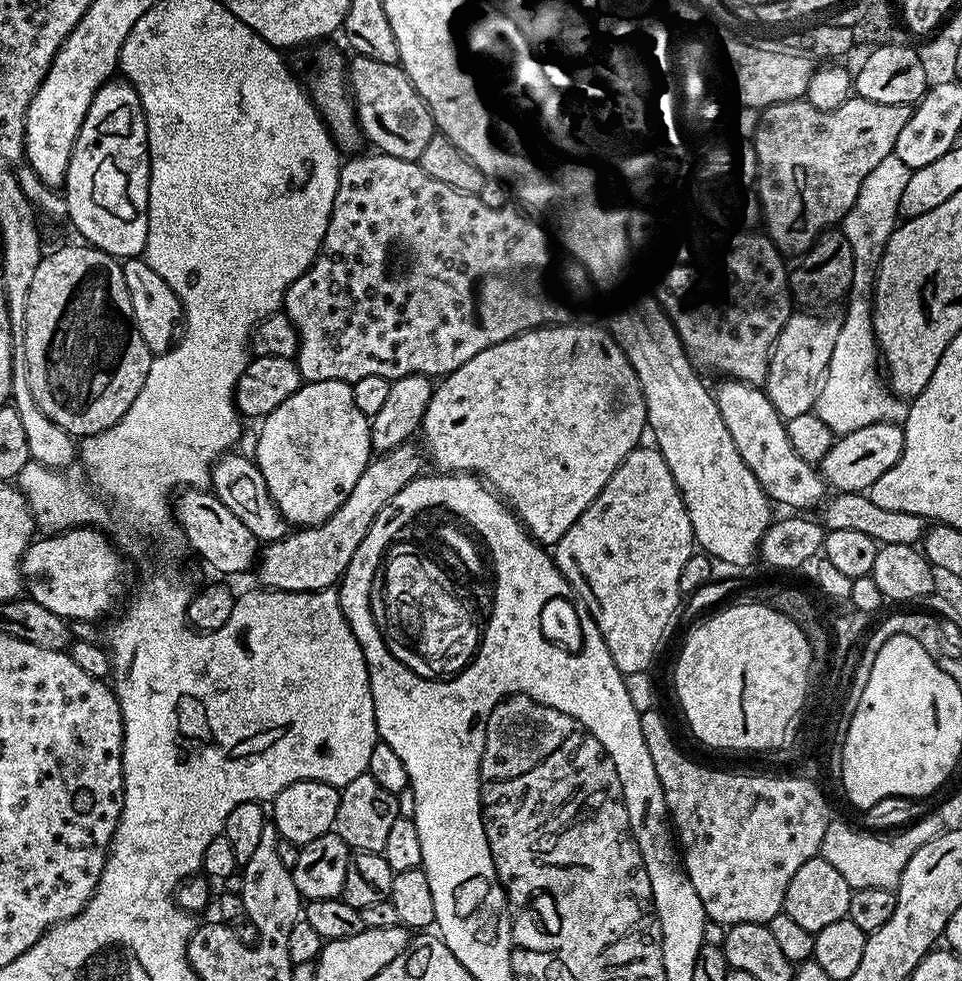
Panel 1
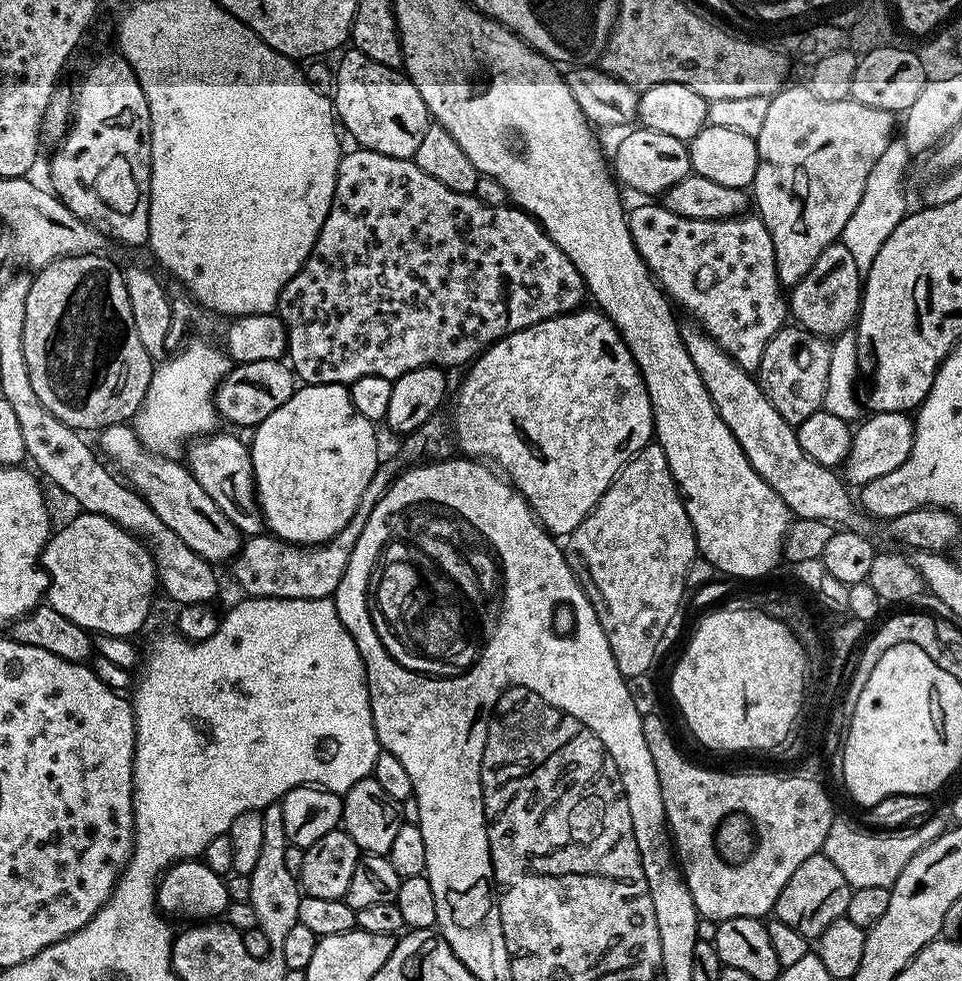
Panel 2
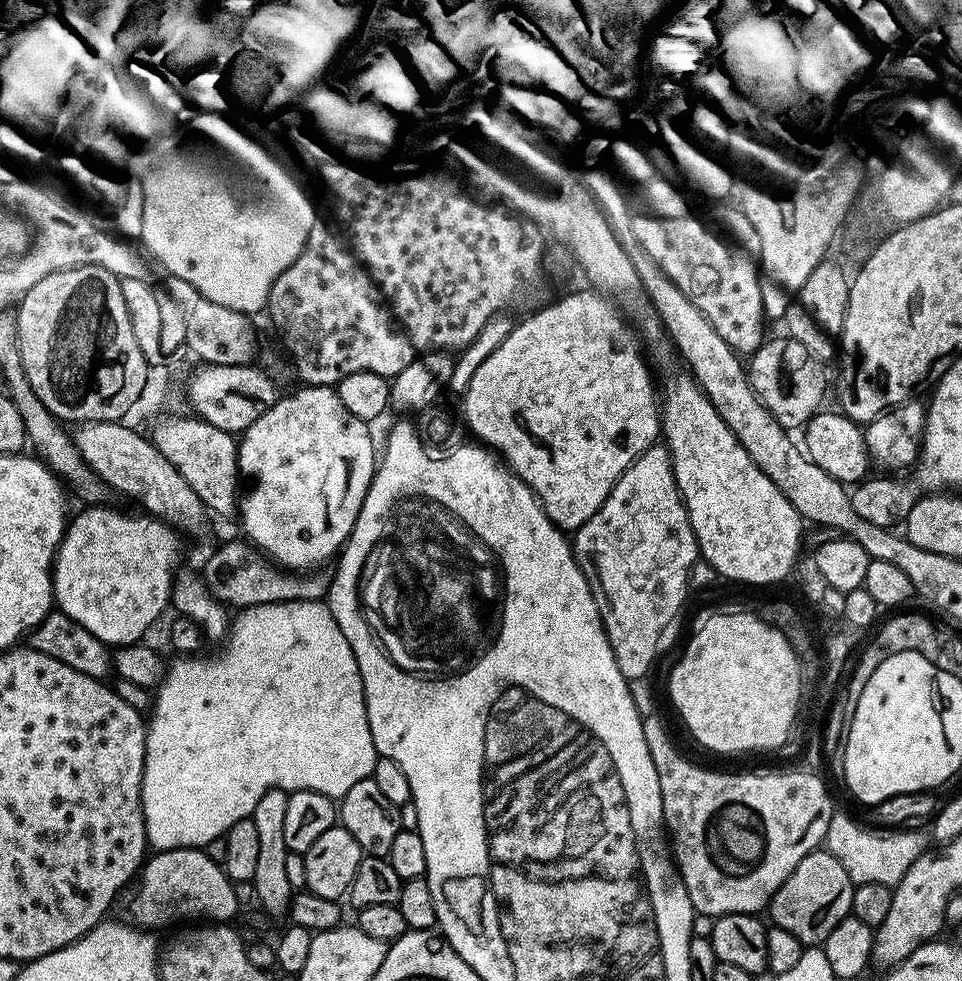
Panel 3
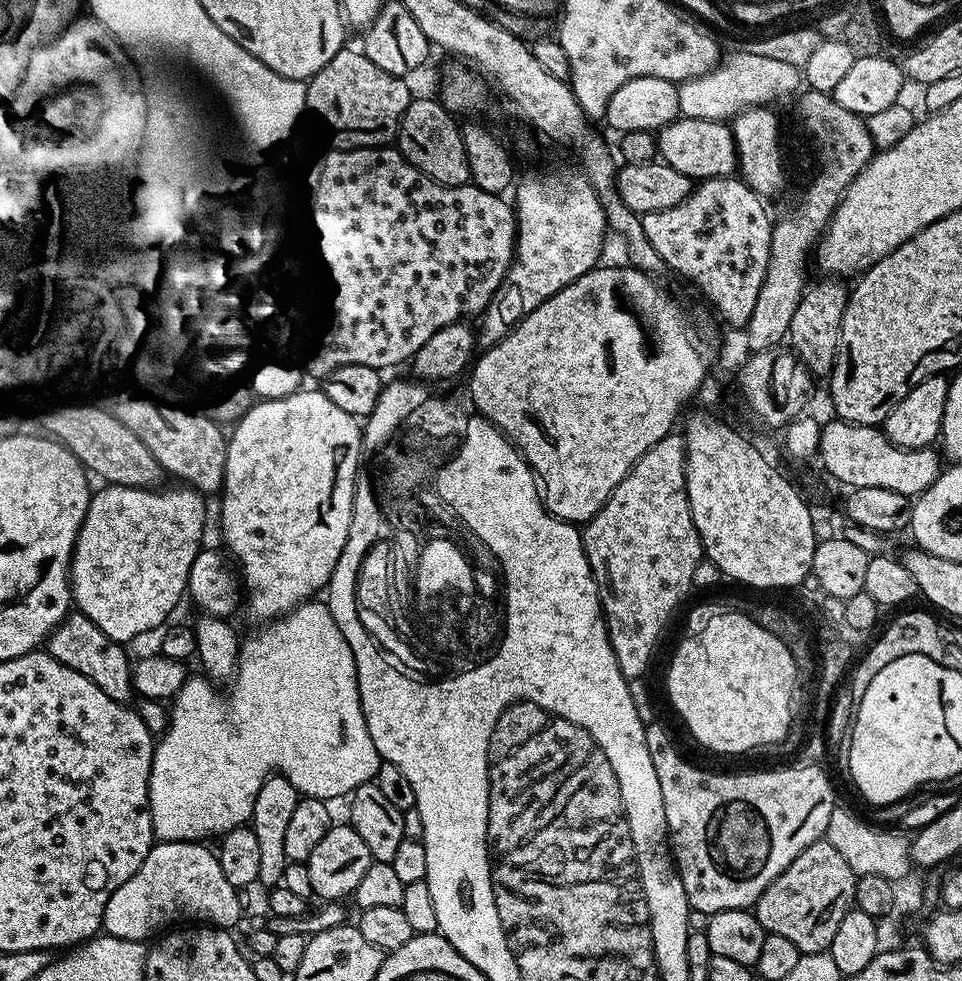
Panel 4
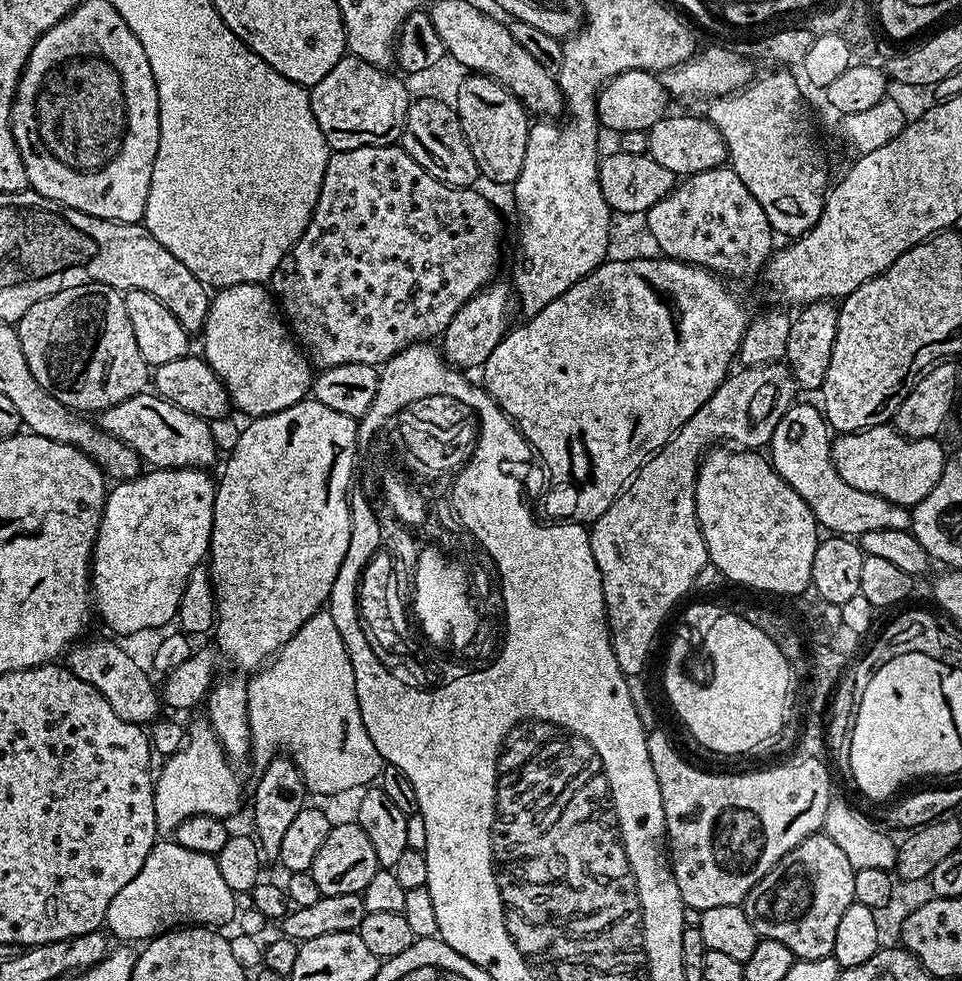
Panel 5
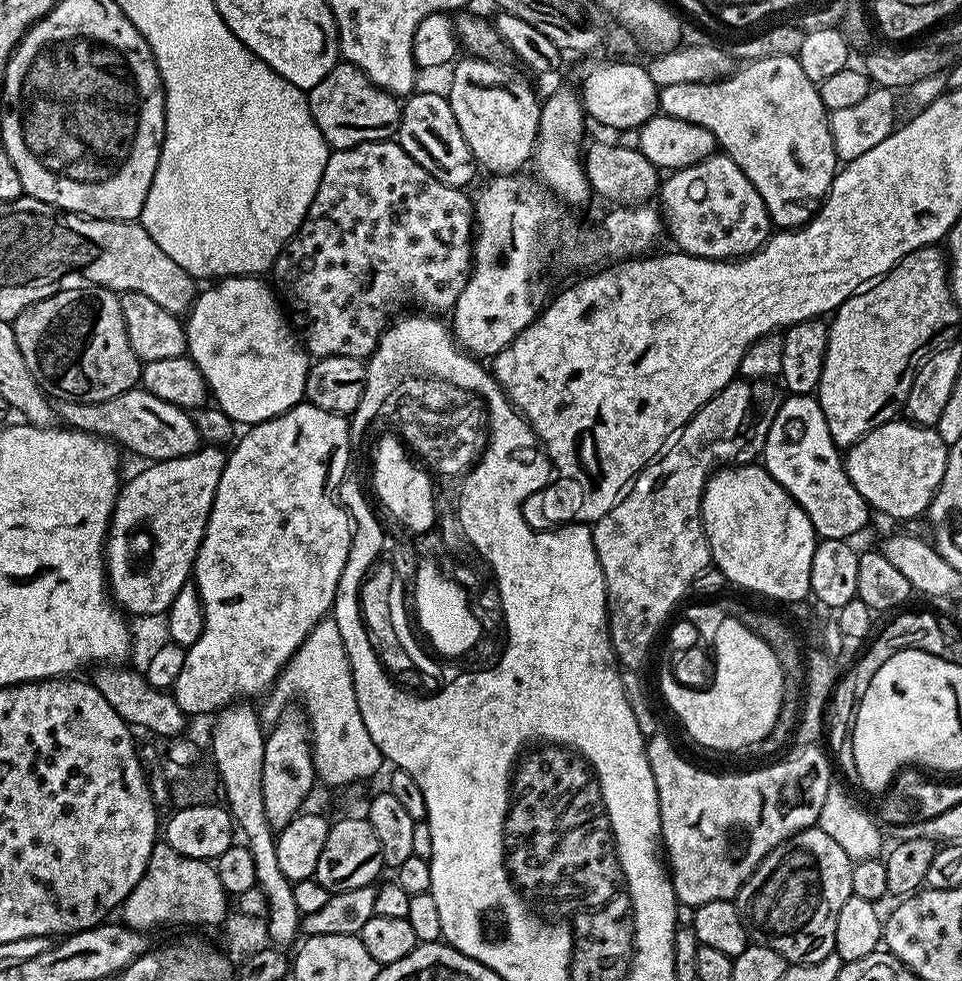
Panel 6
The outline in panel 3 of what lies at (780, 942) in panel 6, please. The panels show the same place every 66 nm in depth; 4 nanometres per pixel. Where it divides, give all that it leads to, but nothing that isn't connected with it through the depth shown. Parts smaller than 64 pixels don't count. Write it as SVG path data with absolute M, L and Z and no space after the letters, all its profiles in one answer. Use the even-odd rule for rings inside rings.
M821 850L810 854L810 858L806 858L806 862L798 866L798 870L794 870L790 882L786 882L782 890L778 890L770 916L775 923L794 930L794 934L798 934L803 940L823 942L830 930L838 926L838 922L852 914L852 899L855 893L856 888L850 878L846 878L846 870L838 866L838 862L827 850Z

